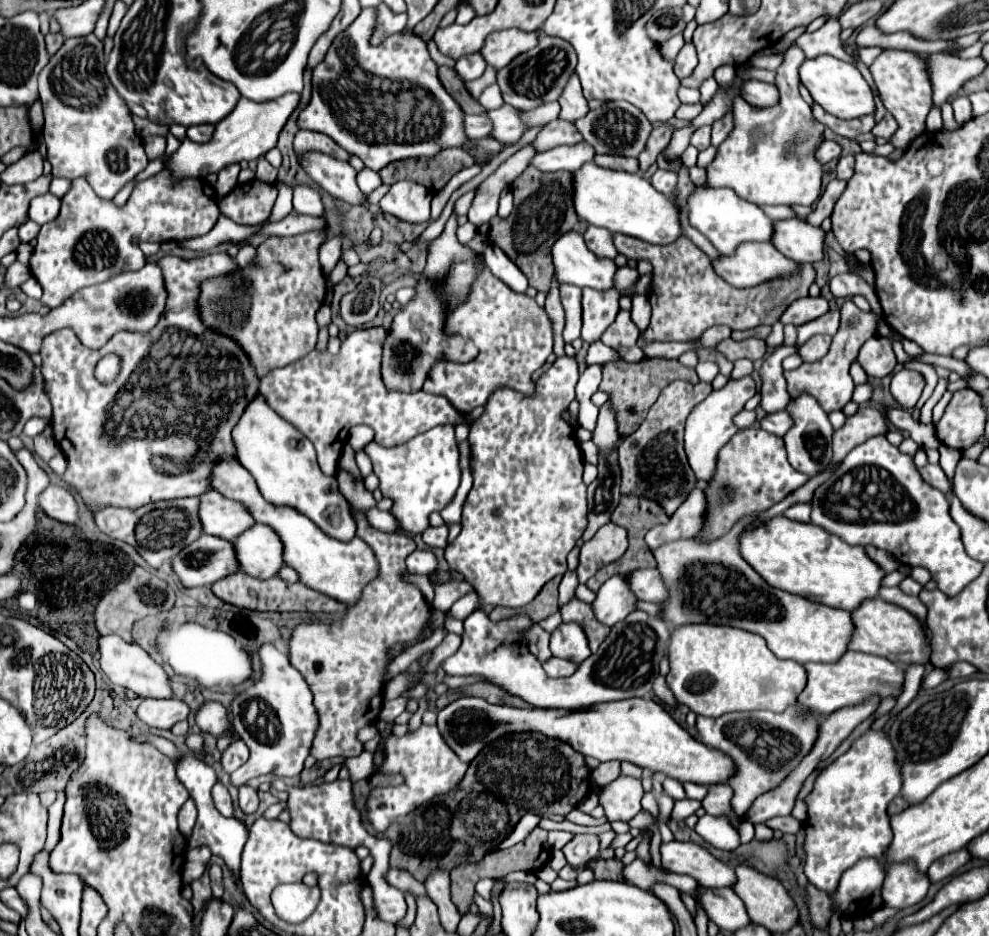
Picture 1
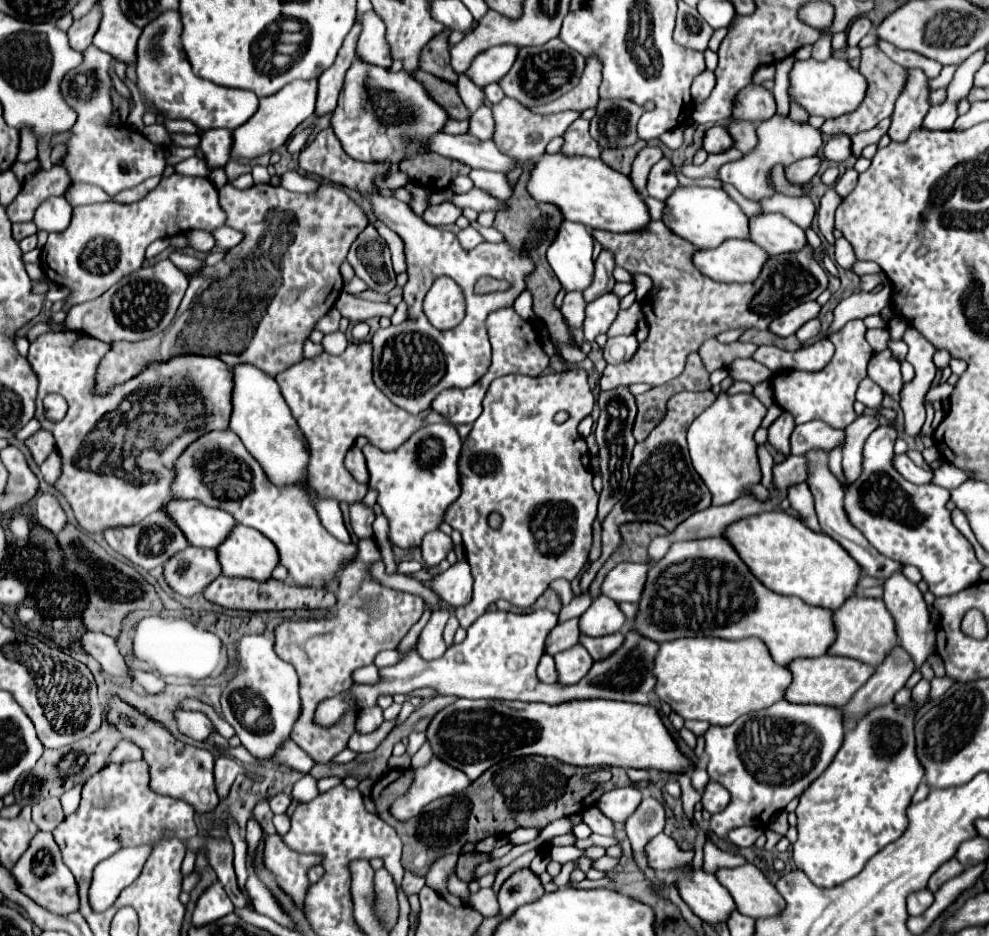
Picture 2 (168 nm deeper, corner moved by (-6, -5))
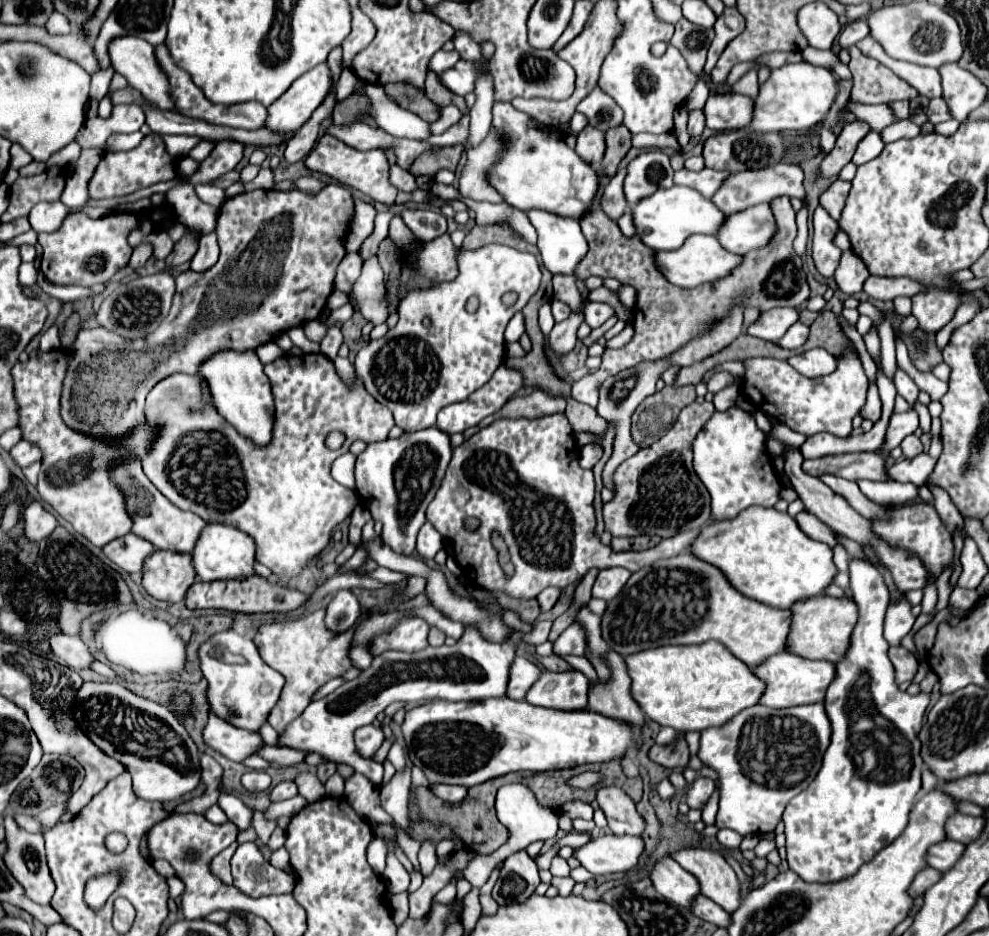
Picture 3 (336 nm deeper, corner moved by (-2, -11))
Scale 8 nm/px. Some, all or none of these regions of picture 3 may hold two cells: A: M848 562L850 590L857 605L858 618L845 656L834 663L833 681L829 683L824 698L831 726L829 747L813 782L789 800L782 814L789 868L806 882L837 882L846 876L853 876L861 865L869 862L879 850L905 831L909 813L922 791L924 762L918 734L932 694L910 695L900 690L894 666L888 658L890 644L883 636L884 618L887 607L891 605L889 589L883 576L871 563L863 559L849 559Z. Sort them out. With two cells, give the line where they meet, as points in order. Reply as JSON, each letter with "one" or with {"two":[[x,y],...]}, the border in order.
{"A":"one"}

